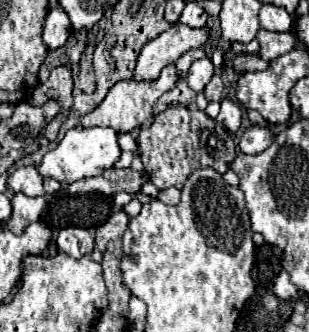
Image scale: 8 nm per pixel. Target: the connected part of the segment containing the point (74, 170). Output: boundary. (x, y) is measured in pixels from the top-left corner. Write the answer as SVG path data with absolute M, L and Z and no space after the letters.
M76 126L76 128L68 130L64 140L42 158L42 162L38 164L38 170L42 176L50 176L50 178L56 178L58 182L72 184L76 180L100 176L104 170L112 168L118 162L120 154L122 154L122 150L118 146L118 132L114 128Z

